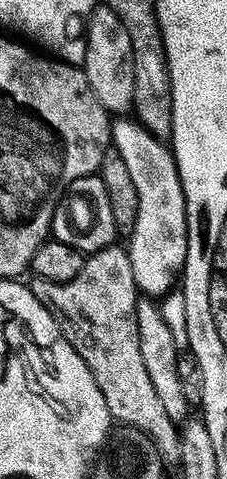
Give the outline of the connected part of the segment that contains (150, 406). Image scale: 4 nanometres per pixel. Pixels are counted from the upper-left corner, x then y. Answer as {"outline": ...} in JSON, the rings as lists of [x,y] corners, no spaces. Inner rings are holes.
{"outline":[[[114,243],[86,256],[83,271],[67,283],[51,283],[42,277],[33,277],[28,287],[35,299],[52,313],[83,363],[91,367],[91,375],[95,375],[95,383],[99,391],[103,391],[103,399],[107,399],[110,418],[147,434],[162,458],[173,459],[179,451],[179,425],[163,411],[163,403],[159,395],[155,395],[147,367],[143,367],[137,326],[139,290],[135,271],[131,271],[129,250],[119,246]]]}

